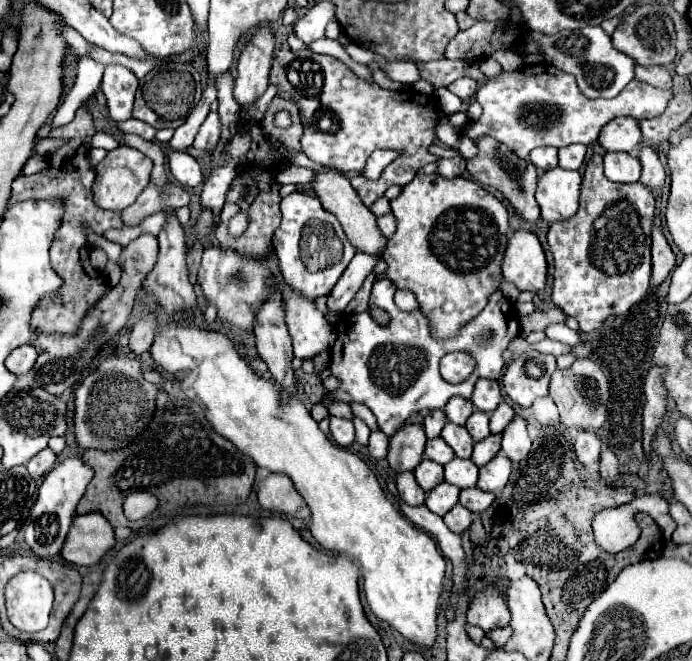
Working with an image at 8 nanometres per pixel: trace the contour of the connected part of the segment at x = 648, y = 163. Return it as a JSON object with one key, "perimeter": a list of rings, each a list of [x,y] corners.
{"perimeter":[[[648,143],[640,145],[640,163],[642,163],[640,183],[644,187],[648,187],[650,191],[662,189],[664,187],[664,179],[666,179],[666,171],[664,171],[658,155],[650,149]]]}

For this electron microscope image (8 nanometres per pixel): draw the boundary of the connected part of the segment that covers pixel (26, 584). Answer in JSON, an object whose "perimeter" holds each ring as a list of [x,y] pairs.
{"perimeter":[[[24,571],[6,583],[8,617],[16,629],[40,631],[48,625],[54,593],[52,585],[38,573]]]}

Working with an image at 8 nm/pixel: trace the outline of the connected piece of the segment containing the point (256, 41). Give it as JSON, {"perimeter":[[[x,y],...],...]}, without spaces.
{"perimeter":[[[260,27],[242,49],[238,59],[238,77],[234,85],[234,101],[240,107],[254,105],[268,87],[268,71],[274,53],[274,31]]]}

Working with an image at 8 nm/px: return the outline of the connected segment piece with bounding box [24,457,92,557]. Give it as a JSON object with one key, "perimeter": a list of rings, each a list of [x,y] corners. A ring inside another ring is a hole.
{"perimeter":[[[70,457],[56,465],[42,481],[38,489],[36,505],[30,511],[28,523],[24,525],[24,541],[36,557],[54,557],[60,555],[68,529],[76,517],[76,505],[86,491],[86,485],[92,479],[92,469],[82,463],[80,457]]]}

